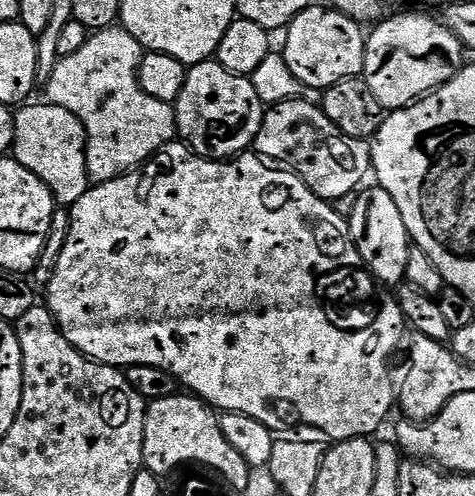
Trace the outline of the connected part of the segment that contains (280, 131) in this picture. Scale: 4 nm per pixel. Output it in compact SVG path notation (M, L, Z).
M297 98L269 107L263 113L260 132L254 138L252 150L267 163L284 169L289 174L295 174L317 198L324 198L327 202L334 204L337 203L337 198L348 197L349 199L363 185L361 182L365 180L366 174L368 178L372 170L370 147L371 143L367 139L350 138L344 132L340 132L340 128L336 128L336 124L328 120L321 105L313 106Z

